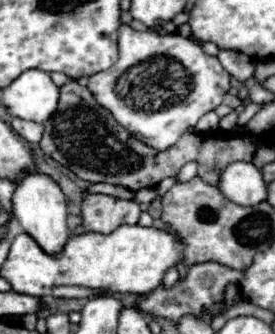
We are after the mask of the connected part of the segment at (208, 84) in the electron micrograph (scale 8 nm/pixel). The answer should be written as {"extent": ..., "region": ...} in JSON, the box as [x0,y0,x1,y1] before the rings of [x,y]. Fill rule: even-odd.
{"extent":[87,24,231,150],"region":[[[123,24],[119,28],[119,60],[109,70],[93,74],[87,88],[137,140],[155,150],[167,150],[183,132],[195,128],[203,114],[223,102],[231,90],[229,80],[221,62],[207,56],[195,38],[137,32]]]}

